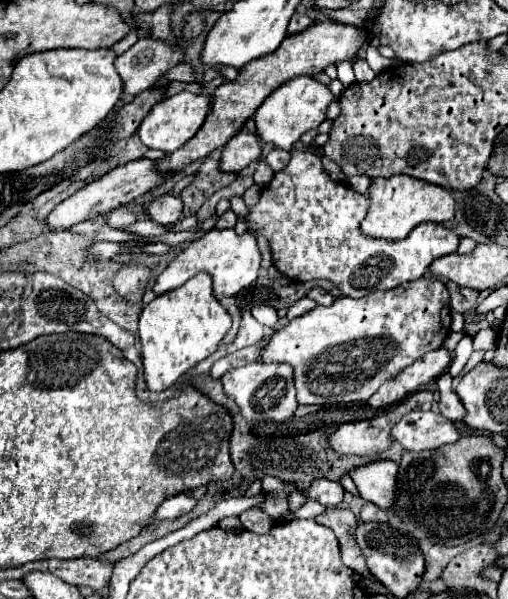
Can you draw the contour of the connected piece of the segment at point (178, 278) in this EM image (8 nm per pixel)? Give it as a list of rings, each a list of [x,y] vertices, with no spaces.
[[[213,228],[213,230],[205,232],[201,238],[193,240],[177,258],[173,258],[169,262],[169,266],[153,282],[151,290],[159,296],[163,292],[175,290],[177,286],[185,284],[195,274],[205,272],[213,278],[215,298],[221,300],[225,296],[235,296],[243,288],[251,286],[255,282],[255,278],[259,276],[259,262],[261,262],[261,254],[259,254],[257,240],[253,238],[253,234],[247,232],[243,236],[237,236],[235,230],[217,230],[217,228]]]

